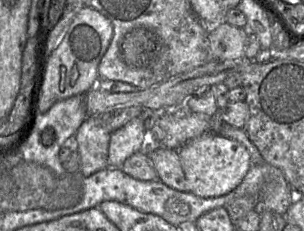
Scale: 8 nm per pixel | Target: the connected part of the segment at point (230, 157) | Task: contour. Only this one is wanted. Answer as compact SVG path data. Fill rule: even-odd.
M214 132L188 142L178 152L189 192L203 198L223 196L234 190L252 165L251 154L244 145Z

